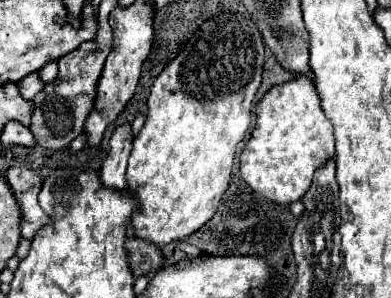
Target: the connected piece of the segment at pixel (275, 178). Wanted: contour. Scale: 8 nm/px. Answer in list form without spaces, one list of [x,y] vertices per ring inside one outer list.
[[[295,78],[273,86],[255,106],[257,124],[241,154],[241,176],[261,196],[275,204],[291,204],[309,190],[315,170],[335,154],[333,124],[321,110],[315,84]]]

